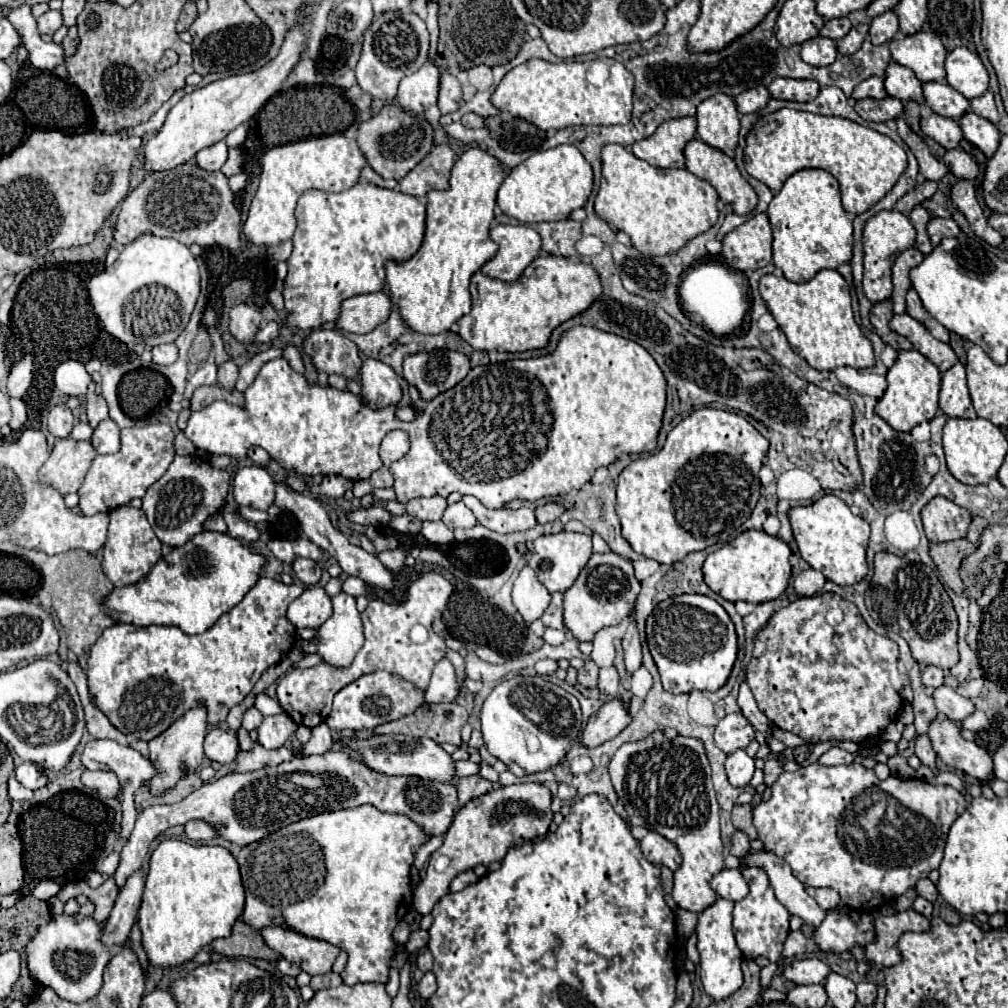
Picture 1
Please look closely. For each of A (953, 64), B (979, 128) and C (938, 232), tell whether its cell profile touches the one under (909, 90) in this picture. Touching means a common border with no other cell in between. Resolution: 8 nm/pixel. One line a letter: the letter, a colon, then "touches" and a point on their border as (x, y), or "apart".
A: apart
B: apart
C: apart

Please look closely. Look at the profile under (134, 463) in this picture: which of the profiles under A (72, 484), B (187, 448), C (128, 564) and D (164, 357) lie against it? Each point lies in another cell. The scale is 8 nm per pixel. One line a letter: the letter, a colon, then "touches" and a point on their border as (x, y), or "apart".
A: touches (86, 473)
B: touches (173, 444)
C: touches (118, 506)
D: apart

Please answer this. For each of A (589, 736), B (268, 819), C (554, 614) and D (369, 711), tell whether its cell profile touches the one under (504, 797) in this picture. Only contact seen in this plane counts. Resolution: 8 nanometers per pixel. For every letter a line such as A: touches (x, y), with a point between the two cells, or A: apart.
A: apart
B: touches (451, 821)
C: apart
D: apart

